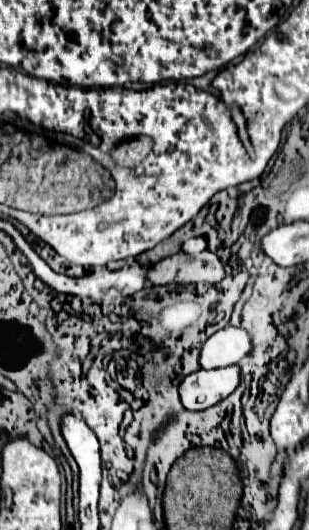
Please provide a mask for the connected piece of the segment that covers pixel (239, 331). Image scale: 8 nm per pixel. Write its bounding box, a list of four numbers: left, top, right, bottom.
[199,326,251,370]

